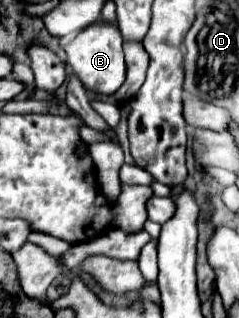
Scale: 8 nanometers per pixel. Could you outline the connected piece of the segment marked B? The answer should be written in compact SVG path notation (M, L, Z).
M96 22L82 32L76 34L76 38L64 46L68 64L72 66L72 72L76 78L84 84L86 90L92 90L94 94L110 96L116 94L122 82L126 80L126 62L124 62L124 52L122 52L122 36L118 26L114 24L104 24Z

